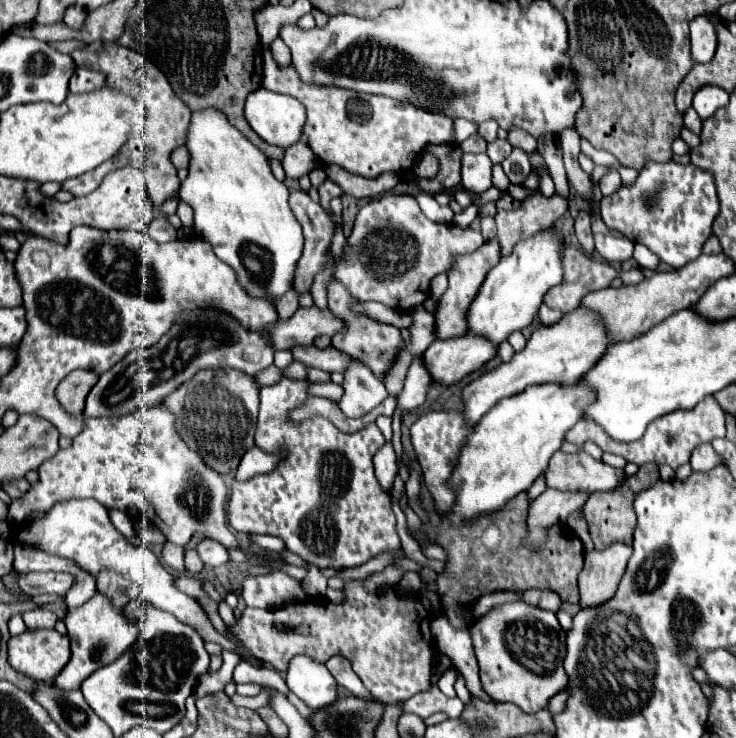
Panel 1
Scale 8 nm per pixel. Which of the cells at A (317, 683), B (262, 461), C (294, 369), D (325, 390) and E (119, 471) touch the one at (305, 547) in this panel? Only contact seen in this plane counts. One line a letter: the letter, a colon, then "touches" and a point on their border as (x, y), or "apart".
A: apart
B: touches (266, 472)
C: touches (293, 379)
D: touches (306, 389)
E: touches (225, 512)

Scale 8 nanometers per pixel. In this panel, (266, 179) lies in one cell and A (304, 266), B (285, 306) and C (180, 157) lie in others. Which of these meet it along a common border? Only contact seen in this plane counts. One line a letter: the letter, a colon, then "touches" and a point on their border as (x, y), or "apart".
A: touches (302, 237)
B: touches (283, 295)
C: touches (189, 155)

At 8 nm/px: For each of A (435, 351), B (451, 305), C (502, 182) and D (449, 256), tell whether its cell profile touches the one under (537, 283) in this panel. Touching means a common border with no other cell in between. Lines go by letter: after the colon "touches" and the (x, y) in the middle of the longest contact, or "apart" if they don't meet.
A: touches (484, 335)
B: touches (478, 292)
C: apart
D: apart

